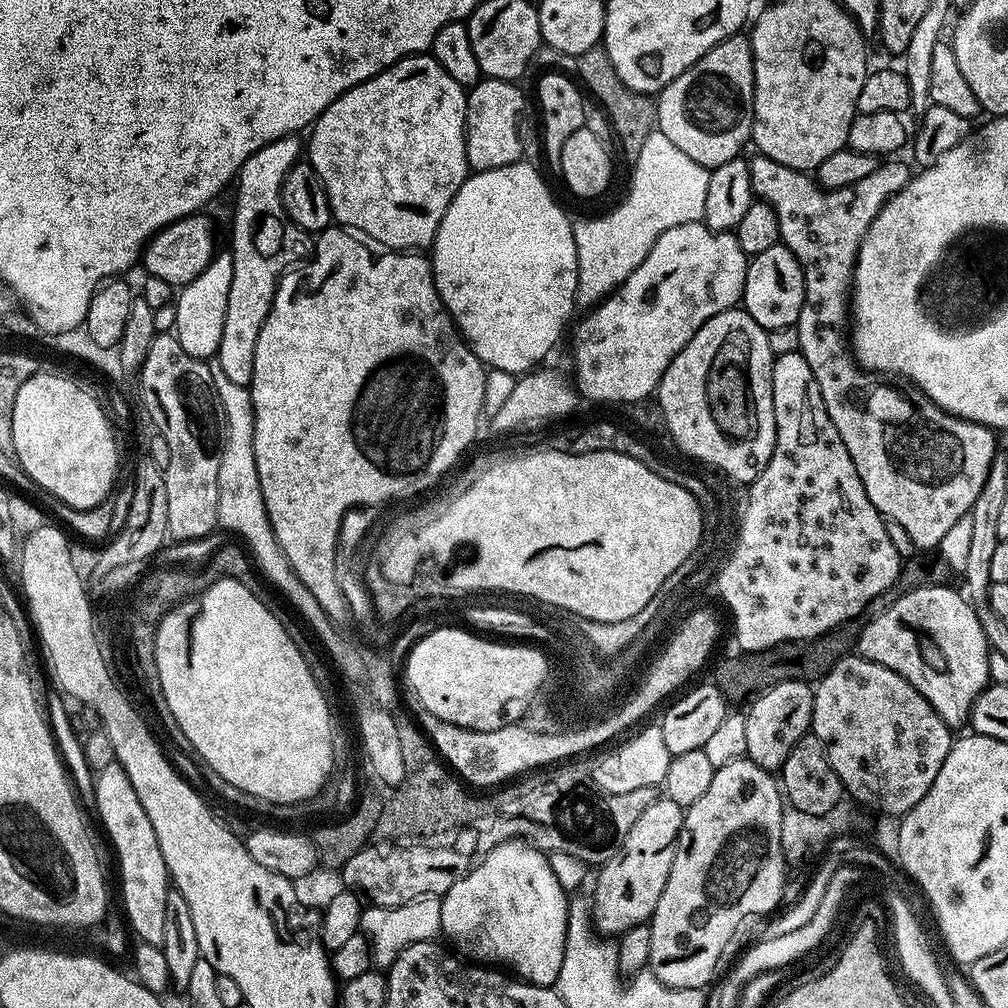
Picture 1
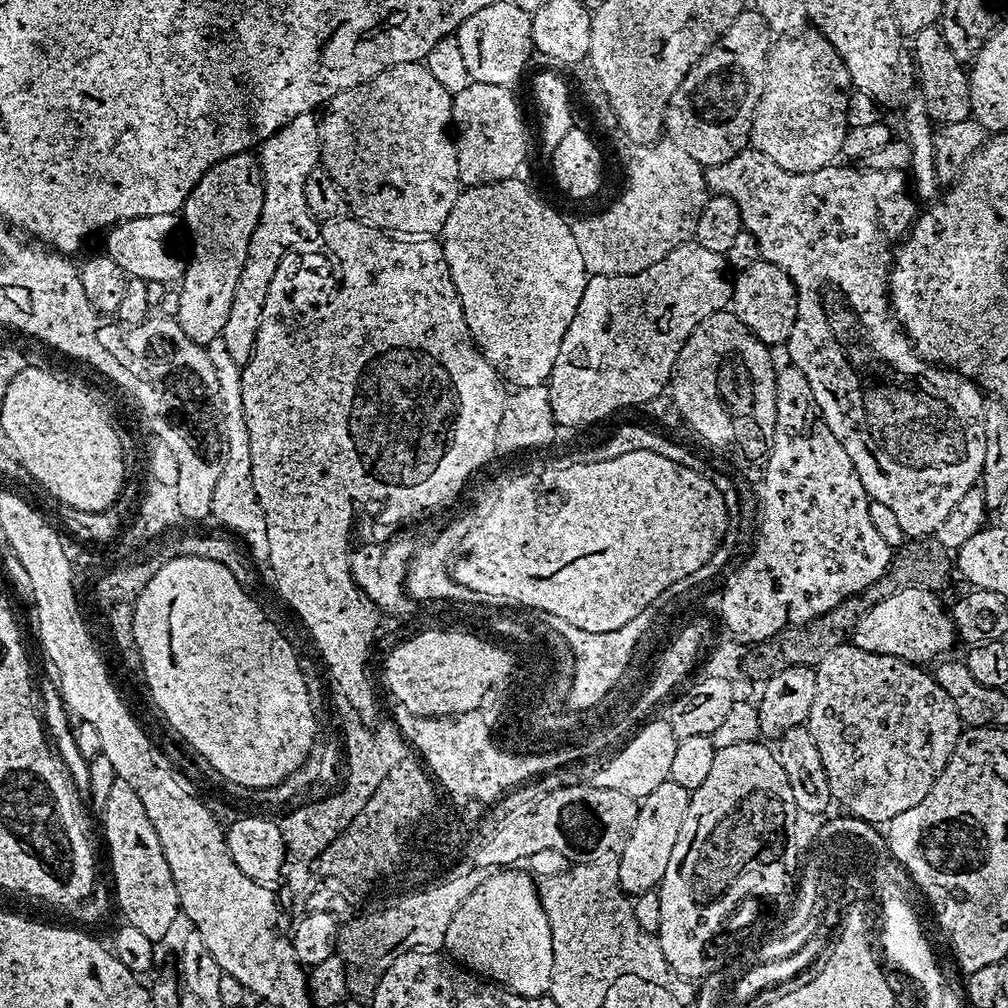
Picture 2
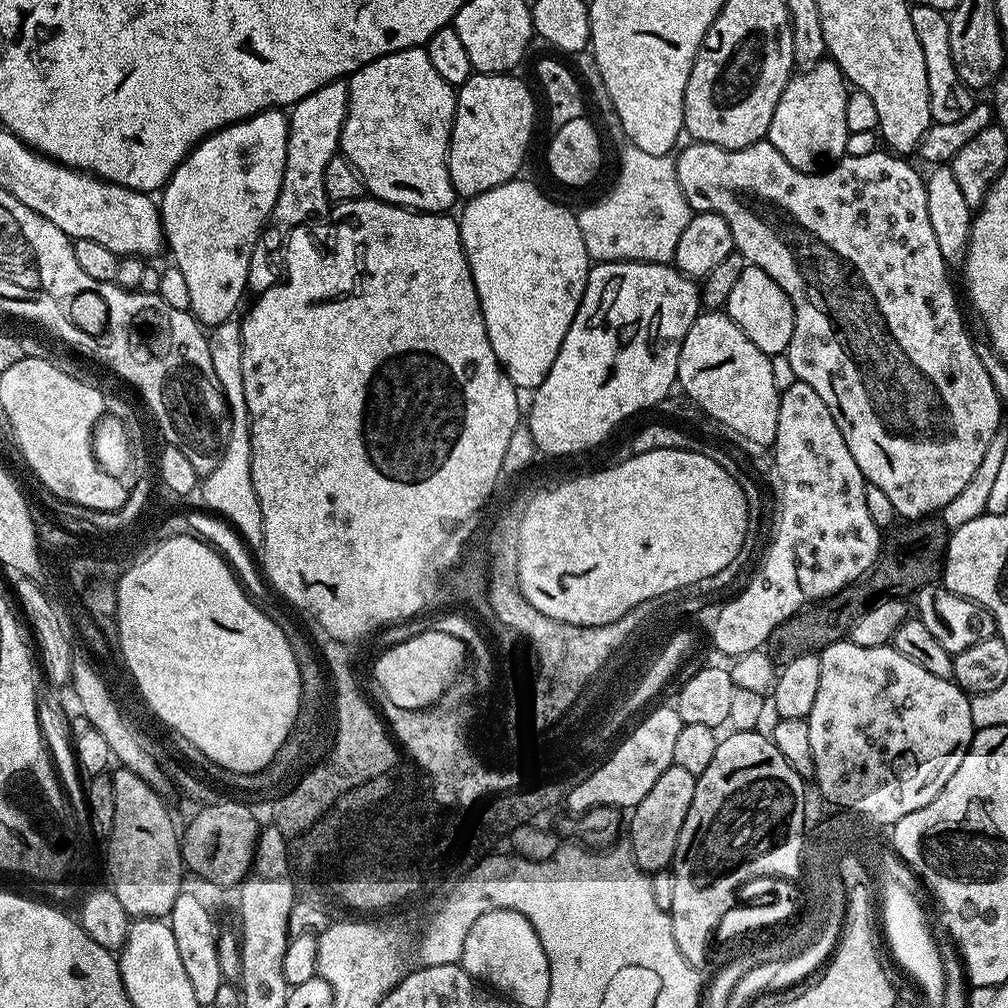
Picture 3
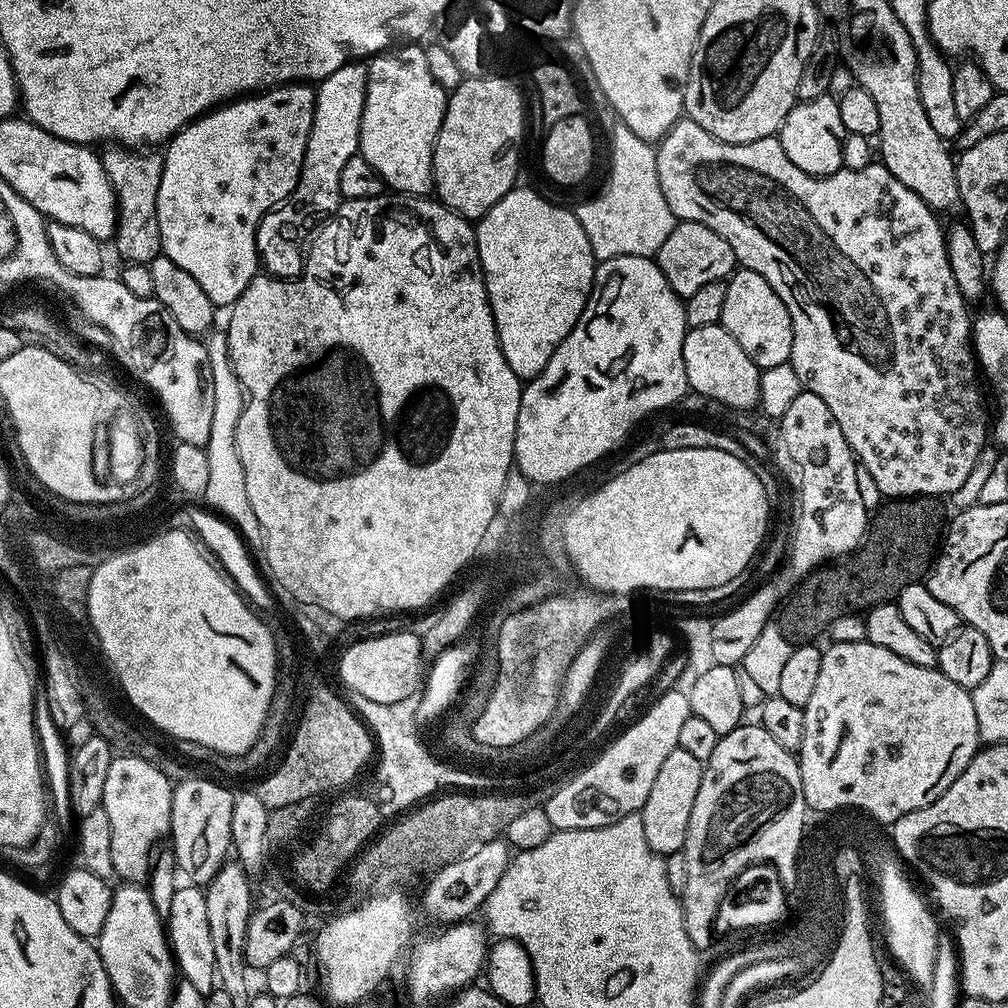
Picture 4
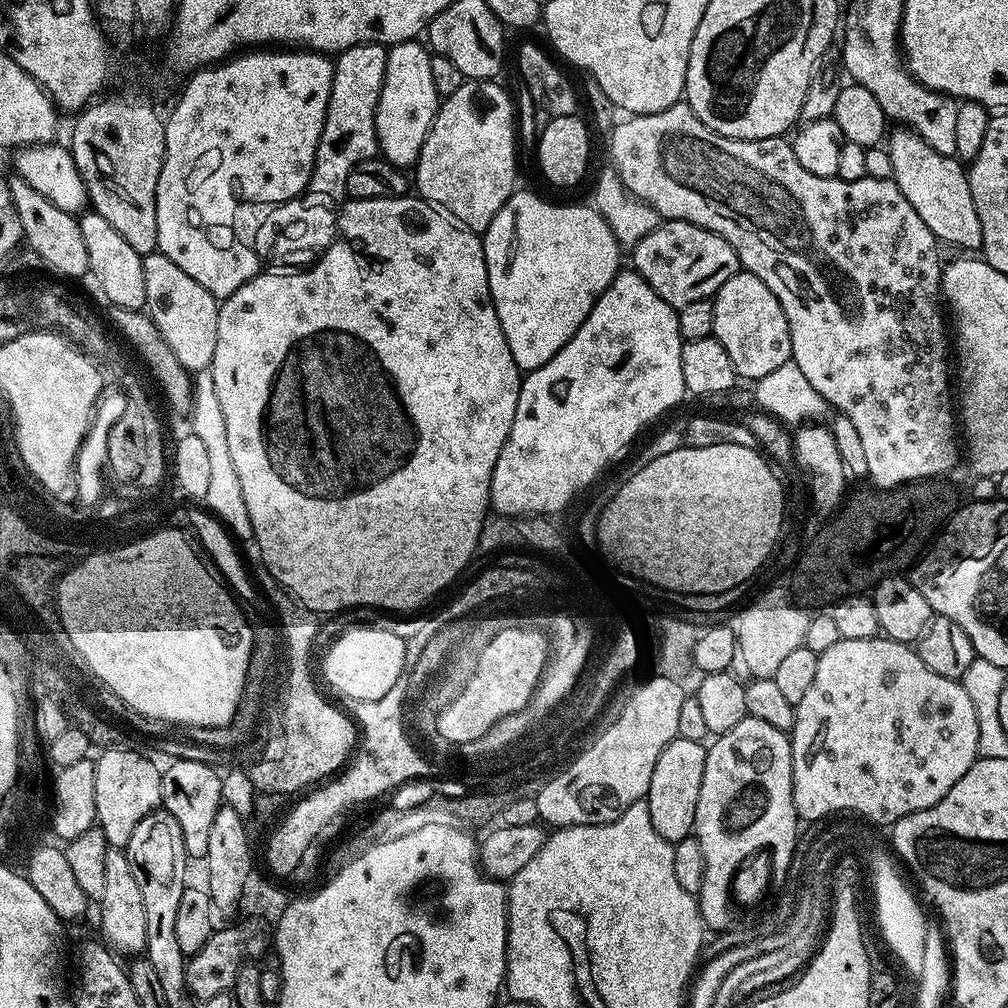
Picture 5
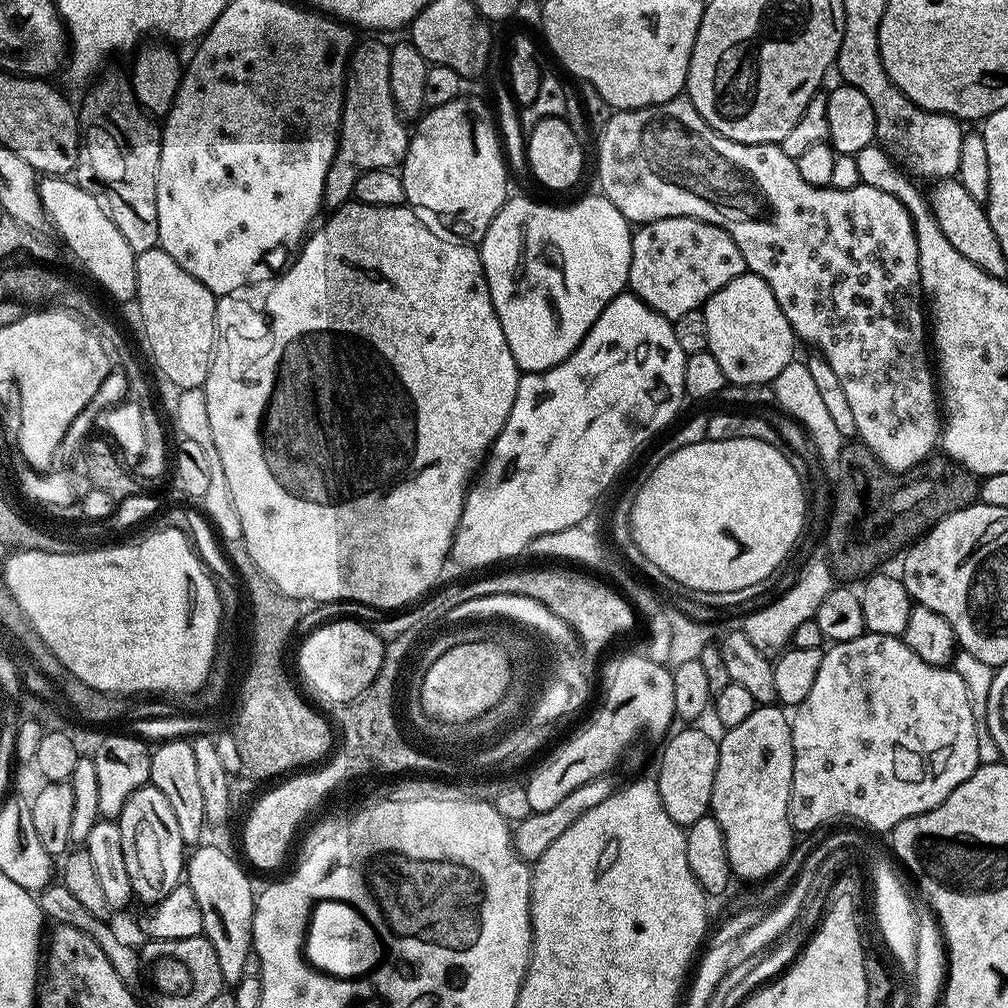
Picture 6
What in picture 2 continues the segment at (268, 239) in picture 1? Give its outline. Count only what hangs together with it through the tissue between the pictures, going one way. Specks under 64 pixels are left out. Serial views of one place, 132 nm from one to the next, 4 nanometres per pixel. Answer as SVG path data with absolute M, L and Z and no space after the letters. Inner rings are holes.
M316 112L298 114L298 118L286 122L286 126L266 138L258 148L258 159L263 170L262 214L259 215L258 226L250 234L229 317L221 336L230 358L241 366L252 357L266 293L278 262L285 253L299 247L298 244L307 235L312 240L318 236L319 225L306 206L305 184L307 175L320 164L320 122L321 117Z

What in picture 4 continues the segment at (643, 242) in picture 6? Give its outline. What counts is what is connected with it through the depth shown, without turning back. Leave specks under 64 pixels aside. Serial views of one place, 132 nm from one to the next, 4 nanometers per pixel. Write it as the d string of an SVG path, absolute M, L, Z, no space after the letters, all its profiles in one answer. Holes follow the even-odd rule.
M681 220L677 223L670 238L662 242L662 246L654 257L656 265L666 274L666 282L675 290L681 298L695 294L702 286L719 280L727 281L737 267L738 261L730 242L722 238L710 226L702 226L702 222L690 222Z

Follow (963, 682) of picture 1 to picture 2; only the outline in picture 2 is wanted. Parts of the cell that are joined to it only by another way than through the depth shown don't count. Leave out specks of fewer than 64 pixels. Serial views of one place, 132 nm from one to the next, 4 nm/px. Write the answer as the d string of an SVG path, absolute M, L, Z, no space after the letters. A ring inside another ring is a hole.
M921 588L898 590L862 614L850 637L851 643L874 654L890 654L894 658L904 658L911 664L931 665L947 657L951 653L948 651L958 644L956 627L949 609L940 599L937 593Z

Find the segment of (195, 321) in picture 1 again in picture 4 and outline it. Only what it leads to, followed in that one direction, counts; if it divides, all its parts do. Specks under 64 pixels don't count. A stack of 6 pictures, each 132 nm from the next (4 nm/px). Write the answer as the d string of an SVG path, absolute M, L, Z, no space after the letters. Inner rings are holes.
M307 83L281 84L279 88L270 88L259 94L248 94L243 98L221 104L219 108L214 108L211 112L206 112L193 120L191 124L185 126L181 132L176 133L171 140L167 141L168 152L163 153L164 169L162 170L162 182L158 186L158 230L162 230L163 255L168 256L178 266L182 266L182 270L186 270L186 274L190 274L190 278L194 278L194 282L198 282L198 286L206 290L206 298L210 298L214 306L235 304L236 299L246 290L246 286L250 286L250 282L258 275L256 227L265 214L284 204L295 190L299 172L302 170L303 155L306 154L306 142L310 138L315 101L316 93Z

